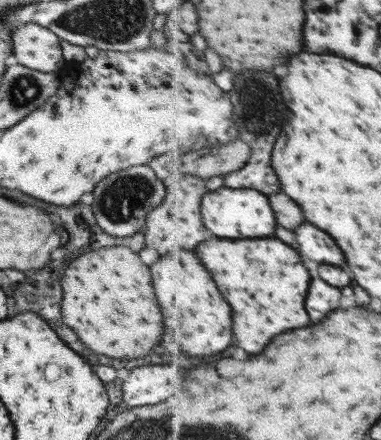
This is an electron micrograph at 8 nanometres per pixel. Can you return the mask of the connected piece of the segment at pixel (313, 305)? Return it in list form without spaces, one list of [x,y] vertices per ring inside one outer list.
[[[315,278],[315,284],[311,284],[311,296],[307,296],[307,310],[311,312],[313,322],[323,320],[329,316],[329,312],[337,310],[341,306],[341,298],[341,288]]]

